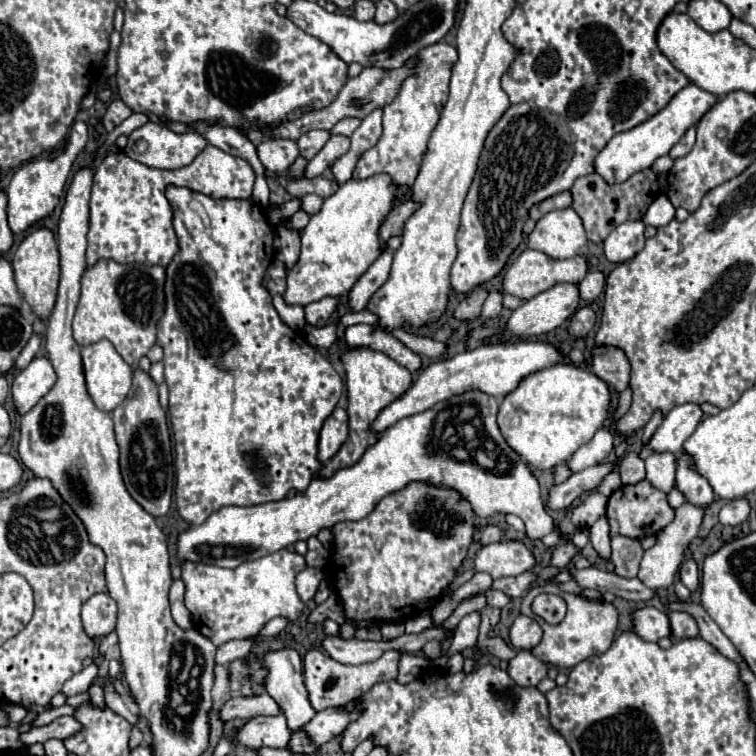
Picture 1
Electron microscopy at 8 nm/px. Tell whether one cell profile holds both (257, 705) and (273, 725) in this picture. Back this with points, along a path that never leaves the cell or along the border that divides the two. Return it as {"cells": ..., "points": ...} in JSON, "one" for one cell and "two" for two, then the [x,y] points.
{"cells":"two","points":[[240,723],[251,720],[256,716],[273,716],[278,715],[280,712]]}

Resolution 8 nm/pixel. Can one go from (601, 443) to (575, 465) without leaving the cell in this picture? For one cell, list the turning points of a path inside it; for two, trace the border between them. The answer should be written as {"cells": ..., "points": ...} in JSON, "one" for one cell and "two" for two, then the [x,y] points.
{"cells":"one","points":[[588,455]]}

